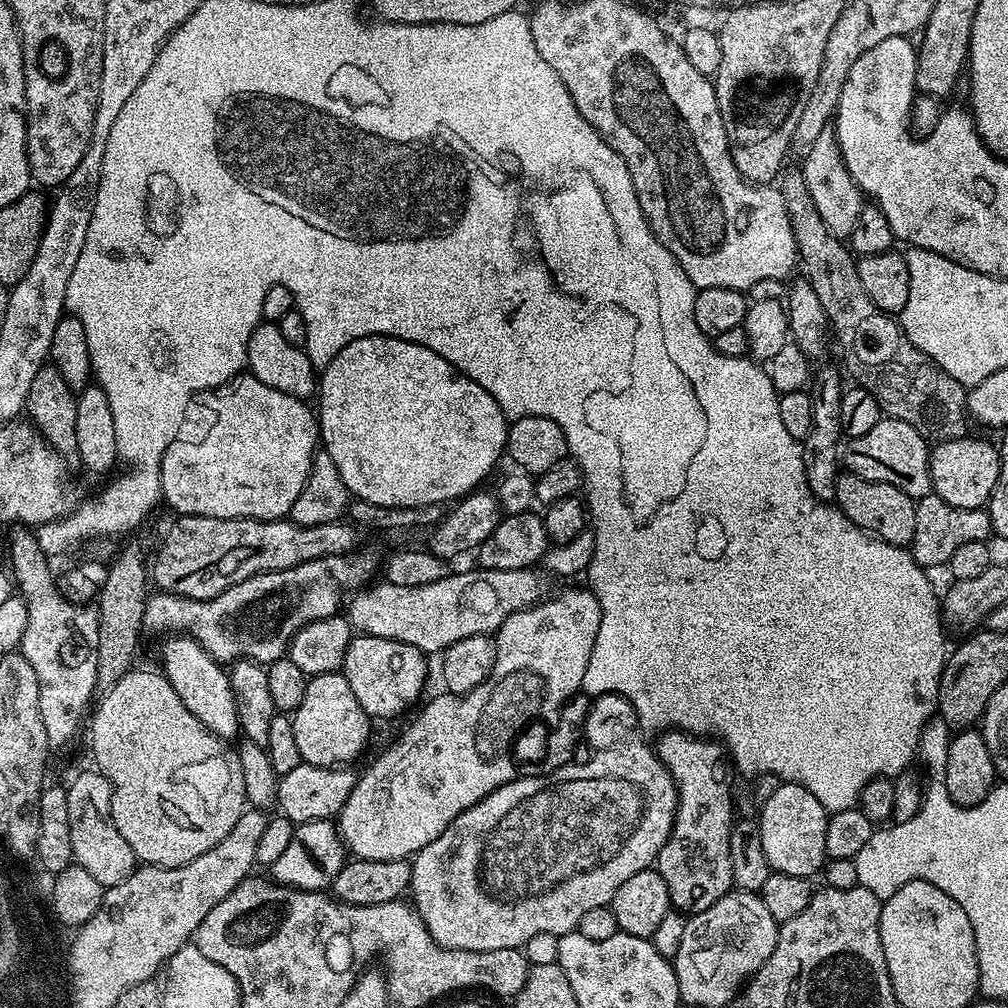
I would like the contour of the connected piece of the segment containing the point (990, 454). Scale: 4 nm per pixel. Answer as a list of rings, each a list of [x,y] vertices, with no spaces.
[[[975,435],[941,440],[931,449],[932,492],[942,502],[959,508],[984,508],[992,496],[1000,473],[1000,450],[988,440],[975,440]]]

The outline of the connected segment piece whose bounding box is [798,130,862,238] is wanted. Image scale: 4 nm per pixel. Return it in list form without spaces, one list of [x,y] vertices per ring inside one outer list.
[[[825,130],[818,134],[814,146],[810,146],[810,150],[803,153],[802,160],[804,165],[799,165],[798,170],[806,178],[810,198],[814,198],[814,210],[818,210],[822,222],[826,222],[826,230],[830,230],[832,236],[847,238],[856,229],[862,207],[862,193],[846,170],[835,131]]]

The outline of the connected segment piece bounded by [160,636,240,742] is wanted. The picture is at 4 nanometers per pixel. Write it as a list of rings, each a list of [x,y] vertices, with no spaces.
[[[188,636],[169,637],[160,648],[160,660],[164,663],[162,674],[174,686],[174,694],[182,698],[182,706],[206,726],[215,736],[229,742],[237,739],[240,732],[238,706],[234,706],[234,690],[230,686],[228,672],[213,659],[197,640]]]

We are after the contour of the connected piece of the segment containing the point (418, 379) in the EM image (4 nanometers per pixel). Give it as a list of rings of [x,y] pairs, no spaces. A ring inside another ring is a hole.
[[[367,336],[350,342],[350,346],[342,346],[338,354],[318,376],[318,440],[323,451],[334,458],[334,466],[338,466],[338,474],[342,474],[342,482],[348,487],[349,493],[357,500],[365,500],[375,506],[382,507],[420,507],[430,503],[456,502],[461,498],[477,491],[480,484],[492,472],[492,467],[499,462],[500,456],[505,455],[508,446],[509,421],[502,414],[498,402],[478,386],[470,378],[466,378],[446,358],[434,354],[434,350],[426,350],[426,346],[418,346],[409,340],[393,336]]]

